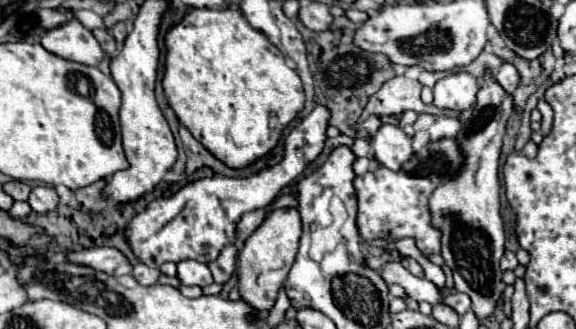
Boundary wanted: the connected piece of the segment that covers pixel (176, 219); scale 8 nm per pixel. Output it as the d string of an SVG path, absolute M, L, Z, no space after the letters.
M317 105L285 139L285 155L279 165L271 167L265 173L255 173L251 177L225 177L215 175L211 179L199 179L187 183L177 195L169 199L157 199L149 207L135 215L127 227L127 241L133 247L133 253L149 267L161 267L167 261L215 261L221 249L229 243L235 243L235 225L243 213L267 207L281 189L289 187L323 151L325 129L329 125L331 111L323 105Z

